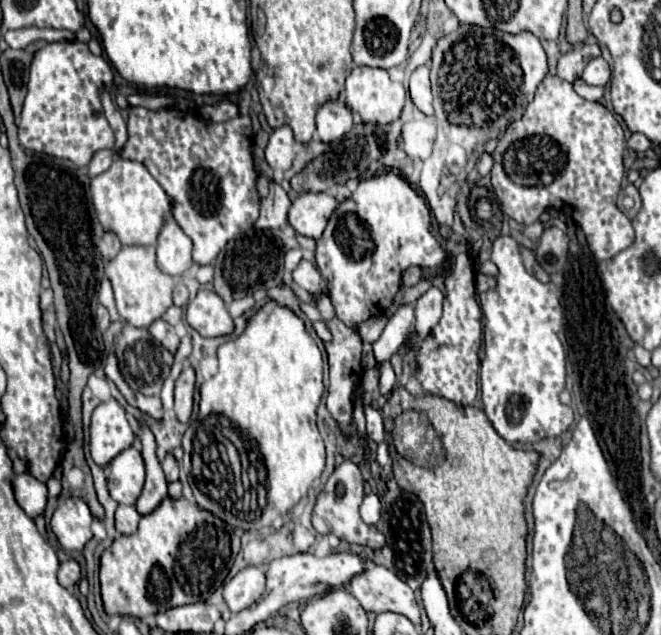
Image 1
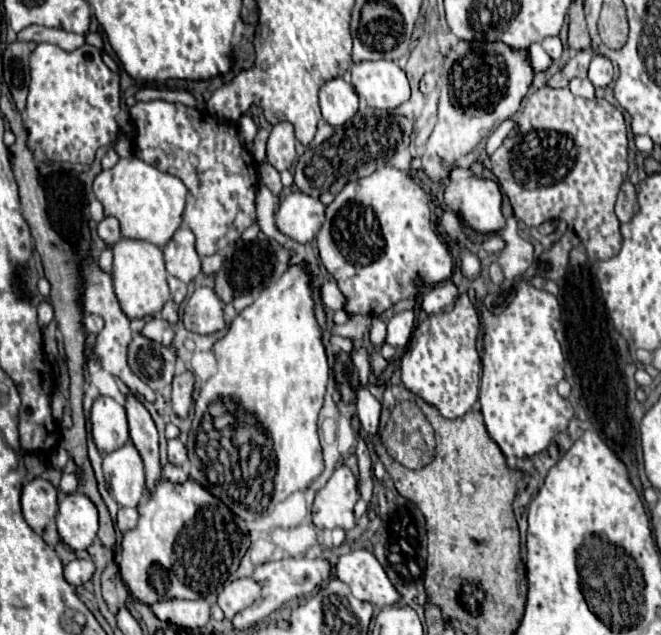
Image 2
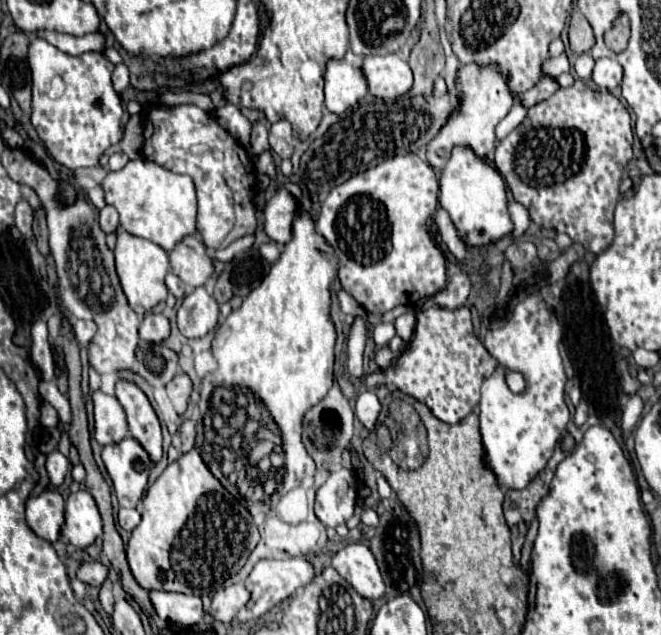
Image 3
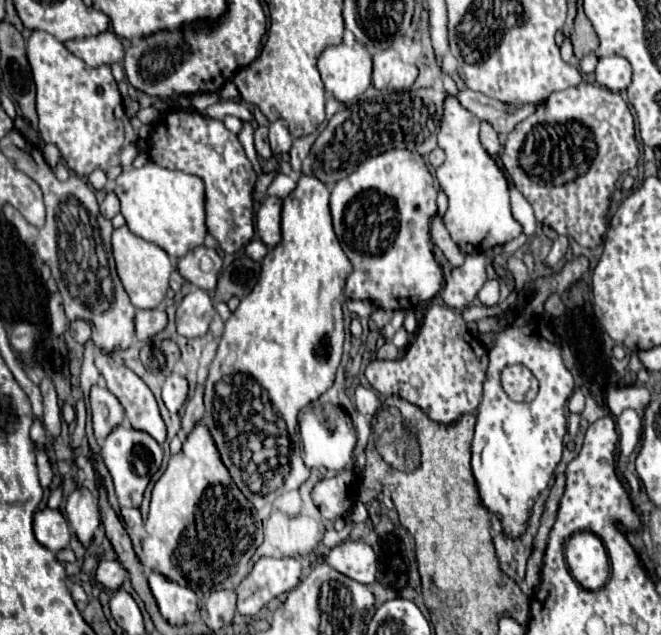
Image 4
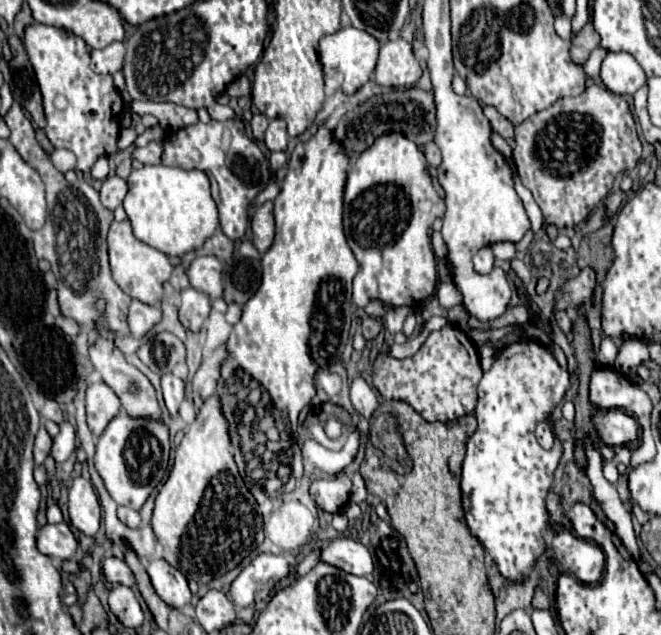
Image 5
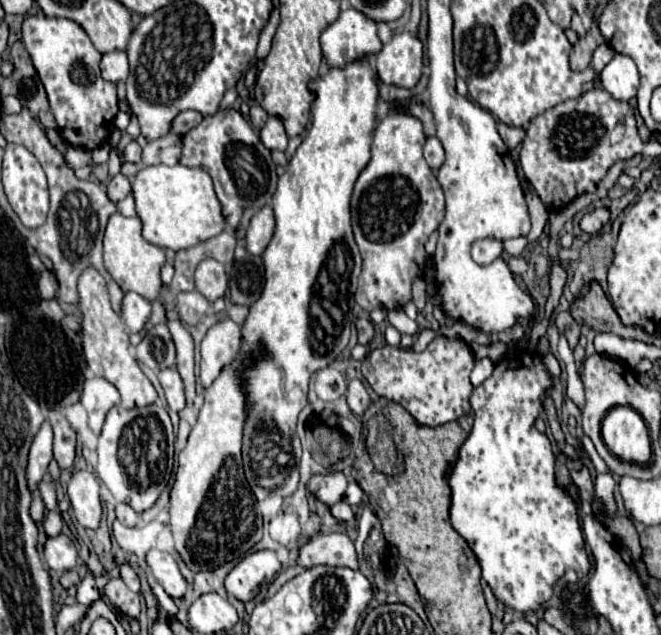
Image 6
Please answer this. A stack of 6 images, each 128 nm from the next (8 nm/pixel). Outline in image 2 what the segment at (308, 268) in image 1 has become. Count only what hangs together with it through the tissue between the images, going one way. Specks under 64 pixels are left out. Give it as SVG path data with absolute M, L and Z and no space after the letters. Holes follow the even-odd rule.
M326 280L320 288L320 296L322 296L322 302L324 306L332 308L332 310L342 310L344 304L346 304L346 298L342 296L342 292L338 290L336 282L334 280Z

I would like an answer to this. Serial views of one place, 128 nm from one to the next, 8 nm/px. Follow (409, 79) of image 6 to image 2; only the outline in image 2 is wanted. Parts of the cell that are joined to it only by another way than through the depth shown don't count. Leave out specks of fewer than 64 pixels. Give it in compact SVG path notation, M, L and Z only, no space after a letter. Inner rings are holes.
M390 60L354 64L350 84L370 108L378 110L394 110L410 98L404 70Z

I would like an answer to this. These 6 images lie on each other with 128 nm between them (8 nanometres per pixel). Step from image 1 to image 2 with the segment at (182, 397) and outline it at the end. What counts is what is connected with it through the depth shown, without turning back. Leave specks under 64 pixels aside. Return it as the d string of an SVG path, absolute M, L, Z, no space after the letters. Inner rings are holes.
M182 372L174 376L172 382L172 410L176 412L178 418L186 418L194 400L192 400L192 390L194 390L194 376L192 372Z

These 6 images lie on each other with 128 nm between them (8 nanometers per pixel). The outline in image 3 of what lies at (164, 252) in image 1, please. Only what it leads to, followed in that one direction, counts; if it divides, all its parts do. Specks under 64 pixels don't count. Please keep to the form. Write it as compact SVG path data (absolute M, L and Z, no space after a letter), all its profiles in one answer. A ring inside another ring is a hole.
M198 234L186 236L170 250L170 268L172 272L188 286L202 286L212 276L212 260L206 254Z

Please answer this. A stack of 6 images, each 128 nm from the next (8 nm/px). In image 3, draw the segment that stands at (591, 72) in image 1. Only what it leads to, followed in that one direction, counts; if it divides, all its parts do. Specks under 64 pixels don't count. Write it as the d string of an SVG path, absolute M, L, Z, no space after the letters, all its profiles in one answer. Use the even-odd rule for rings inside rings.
M598 58L594 64L592 80L606 90L614 90L622 82L622 66L612 58Z

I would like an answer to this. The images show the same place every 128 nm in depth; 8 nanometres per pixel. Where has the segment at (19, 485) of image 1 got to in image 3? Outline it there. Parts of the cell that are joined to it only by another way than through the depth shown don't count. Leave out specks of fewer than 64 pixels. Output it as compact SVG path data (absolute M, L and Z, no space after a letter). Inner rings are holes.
M48 488L38 496L30 494L26 500L26 522L36 536L48 542L58 540L64 524L64 498L60 492Z

